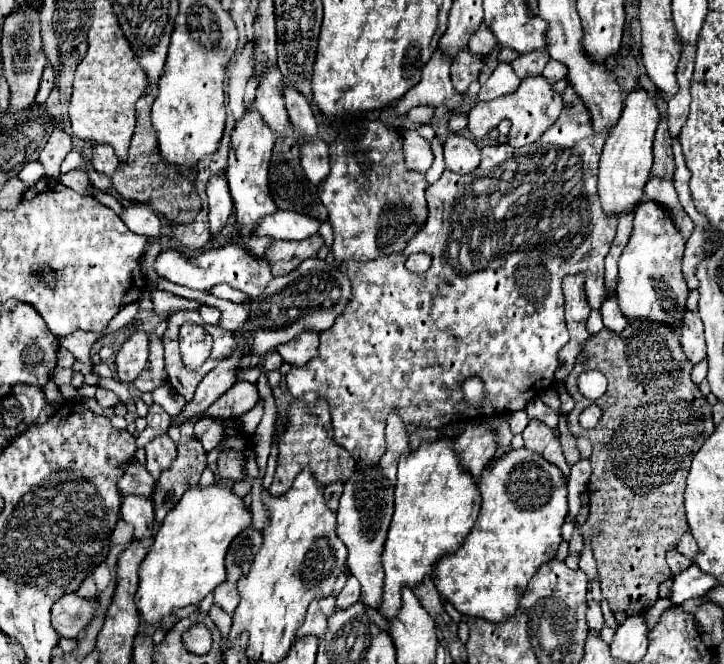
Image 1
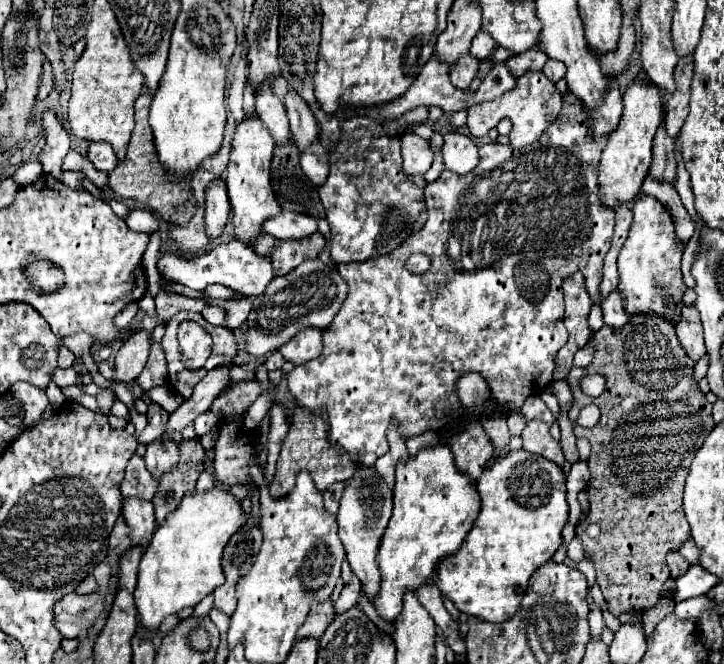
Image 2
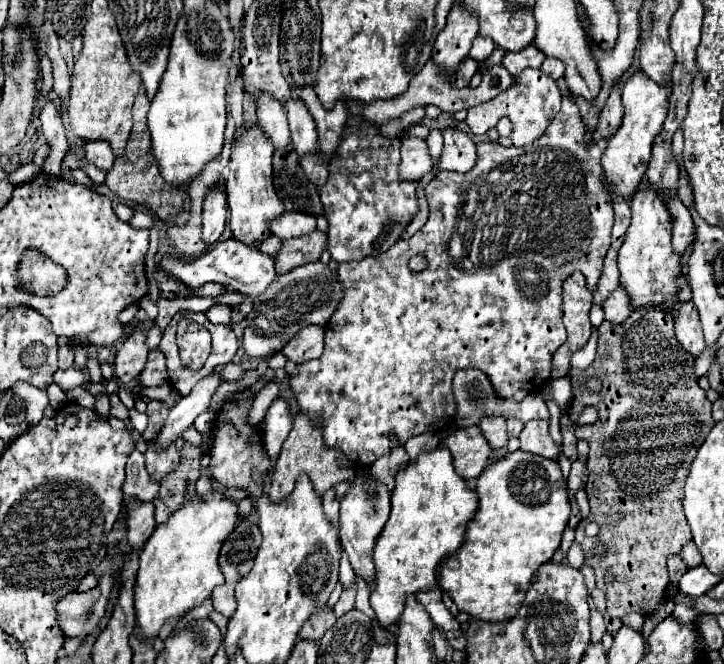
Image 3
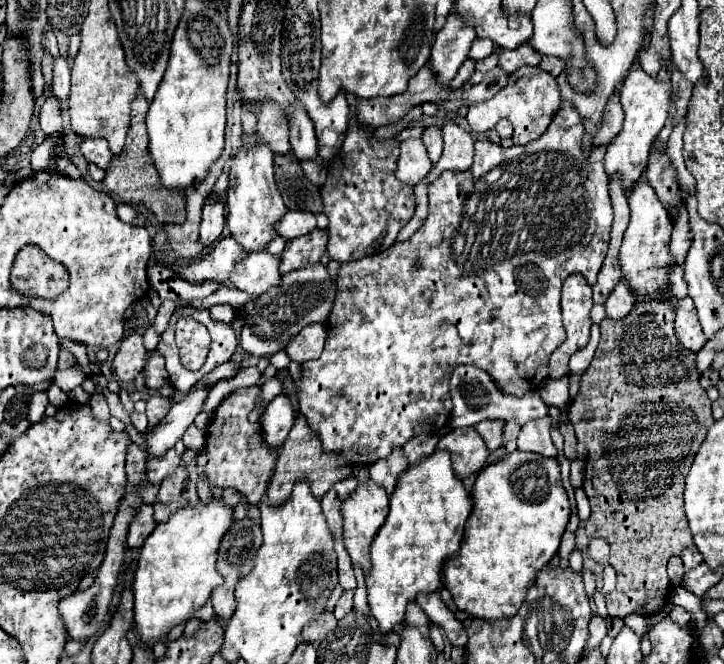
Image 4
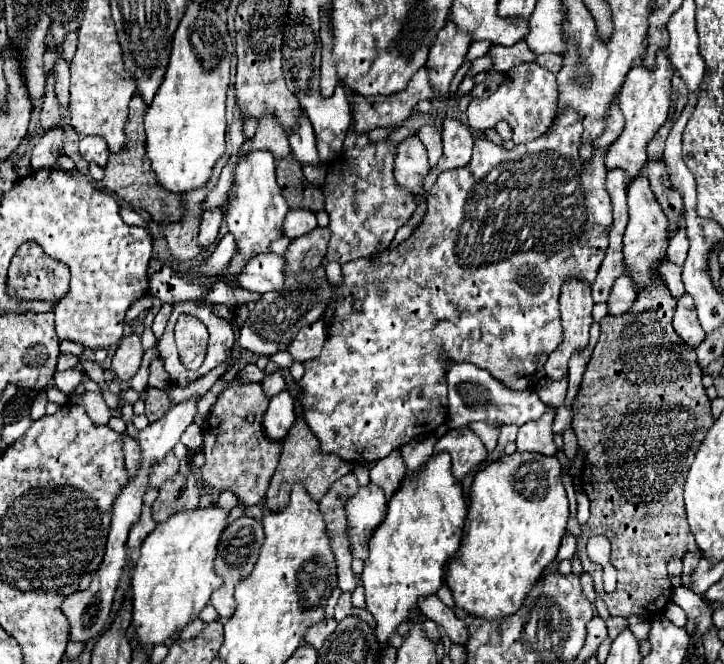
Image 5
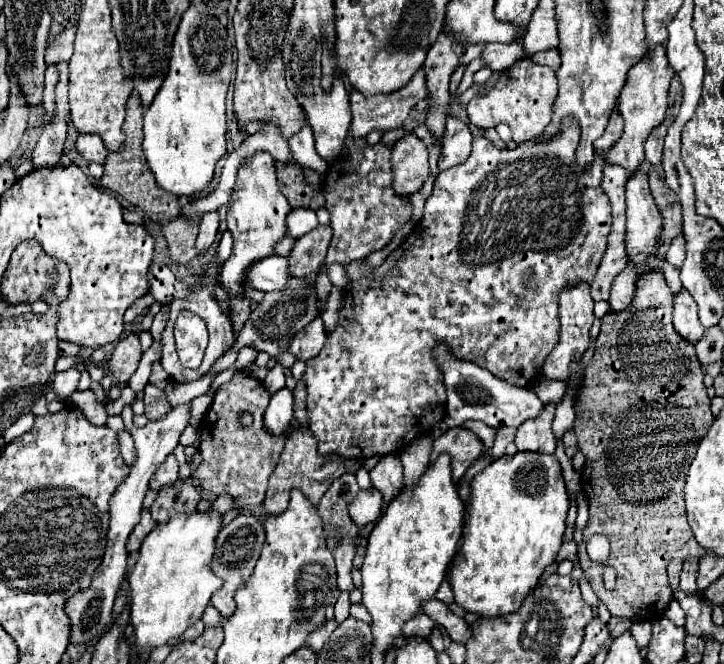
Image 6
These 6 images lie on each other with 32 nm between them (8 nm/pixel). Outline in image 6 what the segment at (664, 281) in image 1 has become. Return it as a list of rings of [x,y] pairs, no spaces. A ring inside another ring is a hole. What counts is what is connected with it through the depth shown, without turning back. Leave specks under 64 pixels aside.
[[[640,168],[634,174],[630,174],[626,182],[626,250],[640,270],[644,270],[646,256],[656,252],[658,240],[660,240],[660,212],[656,210],[654,198],[648,190],[648,174]]]

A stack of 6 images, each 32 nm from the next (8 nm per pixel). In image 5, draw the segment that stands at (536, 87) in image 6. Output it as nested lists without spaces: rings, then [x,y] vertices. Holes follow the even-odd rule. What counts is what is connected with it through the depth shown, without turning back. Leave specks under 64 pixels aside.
[[[522,62],[504,74],[500,86],[488,98],[474,98],[466,110],[468,122],[474,130],[488,130],[494,128],[500,120],[506,120],[514,132],[514,144],[524,144],[528,140],[540,138],[554,120],[556,114],[556,98],[558,86],[556,76],[534,62]]]

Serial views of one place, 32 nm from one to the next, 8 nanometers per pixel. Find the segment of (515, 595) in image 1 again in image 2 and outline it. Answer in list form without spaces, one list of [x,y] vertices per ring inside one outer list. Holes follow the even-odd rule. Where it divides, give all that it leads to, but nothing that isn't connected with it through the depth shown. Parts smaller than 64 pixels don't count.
[[[514,450],[504,458],[498,458],[480,474],[476,490],[482,500],[480,514],[466,534],[460,550],[452,556],[446,556],[438,564],[433,581],[442,590],[442,594],[456,604],[460,612],[482,618],[486,622],[504,622],[518,612],[534,570],[550,562],[554,552],[562,544],[562,528],[568,522],[566,478],[558,464],[526,450]]]

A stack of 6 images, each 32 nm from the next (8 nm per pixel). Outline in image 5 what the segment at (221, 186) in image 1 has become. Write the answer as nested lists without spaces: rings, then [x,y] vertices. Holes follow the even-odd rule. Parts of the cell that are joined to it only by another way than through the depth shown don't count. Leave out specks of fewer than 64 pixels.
[[[214,208],[214,210],[204,210],[202,220],[200,220],[200,234],[198,234],[198,244],[200,248],[208,248],[220,230],[220,222],[222,222],[222,210]]]

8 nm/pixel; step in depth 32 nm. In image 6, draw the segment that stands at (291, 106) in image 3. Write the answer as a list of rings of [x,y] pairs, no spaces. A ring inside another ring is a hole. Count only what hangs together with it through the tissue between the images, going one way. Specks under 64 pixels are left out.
[[[306,124],[300,132],[296,132],[290,140],[290,152],[292,152],[292,158],[304,168],[304,170],[314,170],[318,174],[326,174],[328,170],[328,162],[316,154],[316,148],[314,148],[314,142],[312,142],[312,130],[310,126]]]

